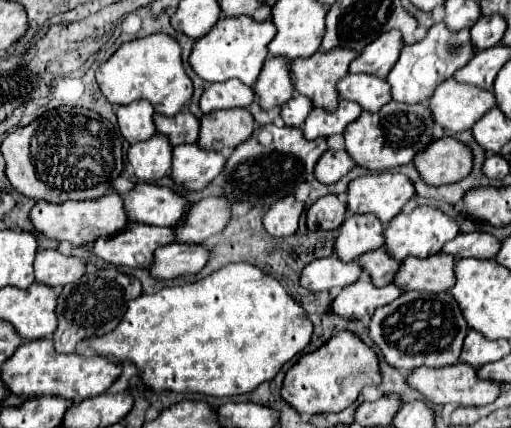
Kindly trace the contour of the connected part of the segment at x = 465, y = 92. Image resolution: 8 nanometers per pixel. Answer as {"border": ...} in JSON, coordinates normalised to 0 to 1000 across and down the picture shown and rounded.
{"border":[[[875,185],[851,208],[840,231],[840,255],[851,269],[851,287],[894,311],[922,301],[957,255],[969,250],[969,241],[965,213]]]}

